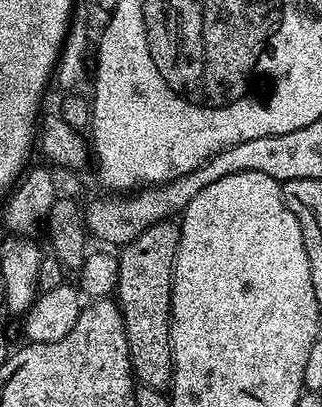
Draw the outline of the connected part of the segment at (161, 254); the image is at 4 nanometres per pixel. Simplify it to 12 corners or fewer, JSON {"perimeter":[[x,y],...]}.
{"perimeter":[[179,226],[118,253],[114,290],[131,371],[171,382],[171,277]]}

